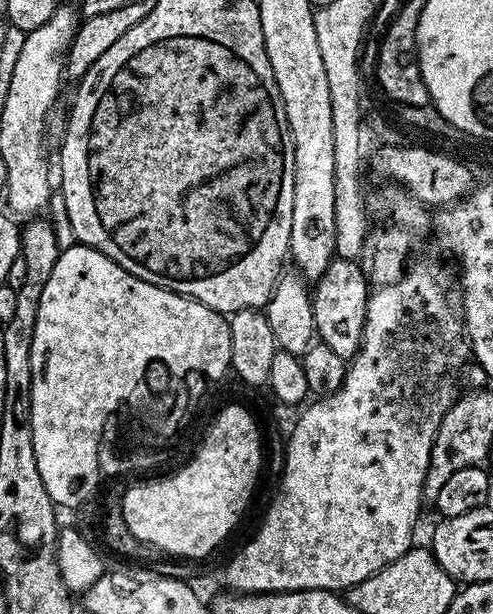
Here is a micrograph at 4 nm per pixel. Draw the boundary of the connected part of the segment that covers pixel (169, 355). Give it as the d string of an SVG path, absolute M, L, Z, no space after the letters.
M73 245L59 250L56 269L52 269L52 277L48 277L48 285L44 285L44 293L40 293L40 309L36 313L36 333L32 337L32 449L36 453L36 469L40 469L40 481L44 481L44 489L48 489L48 497L59 507L78 507L98 487L100 470L97 461L97 451L104 442L104 432L107 425L103 422L106 412L134 387L142 375L147 360L164 359L175 369L197 368L202 377L222 379L231 370L230 354L232 341L230 340L230 324L225 314L213 311L208 305L197 303L186 295L177 291L169 291L163 287L152 285L148 281L140 281L132 273L128 273L116 261L112 261L104 253L91 247Z

